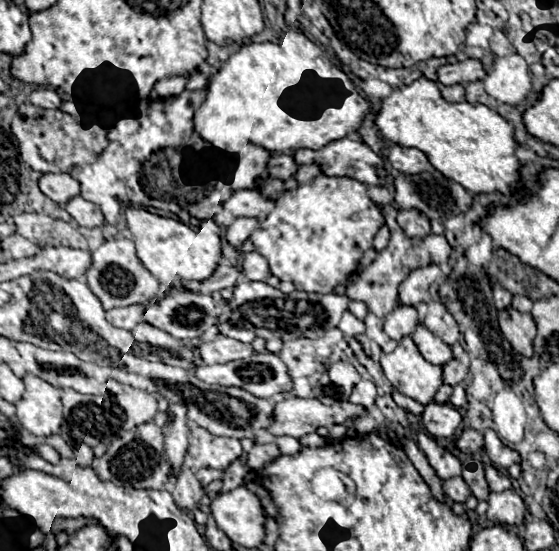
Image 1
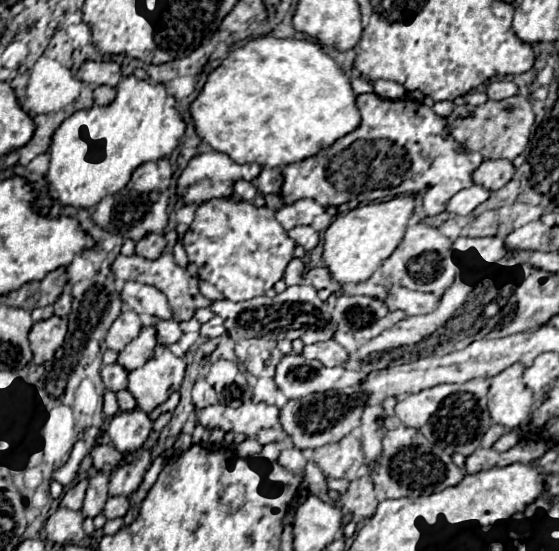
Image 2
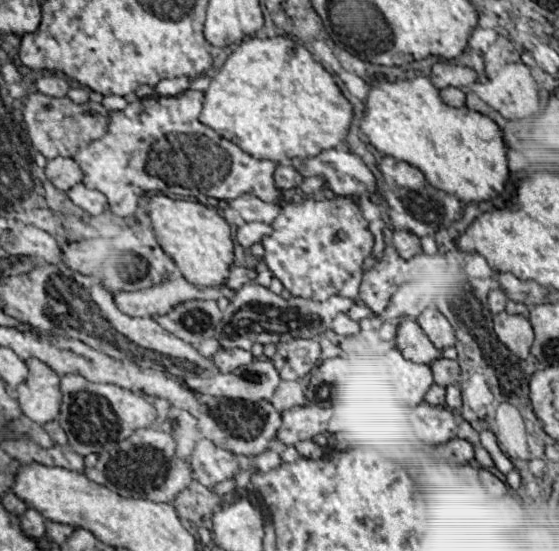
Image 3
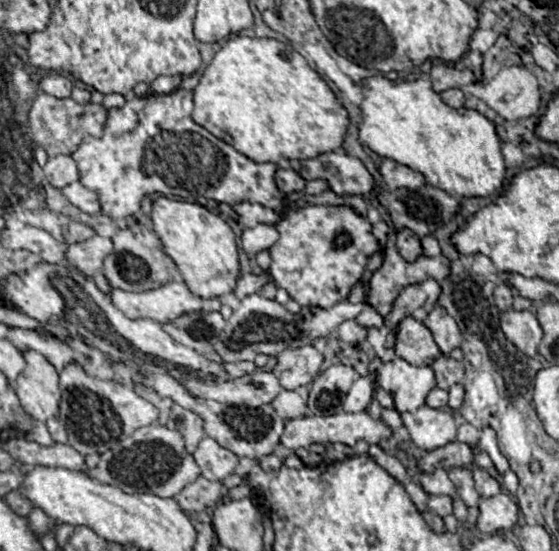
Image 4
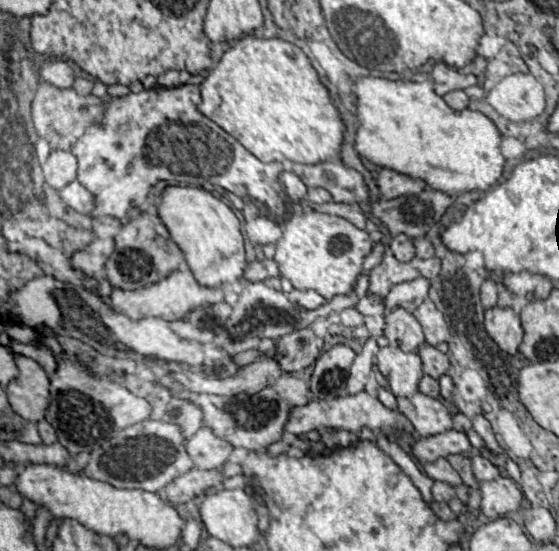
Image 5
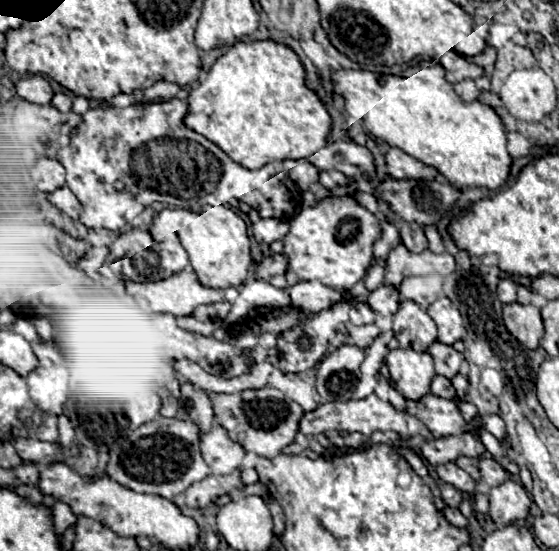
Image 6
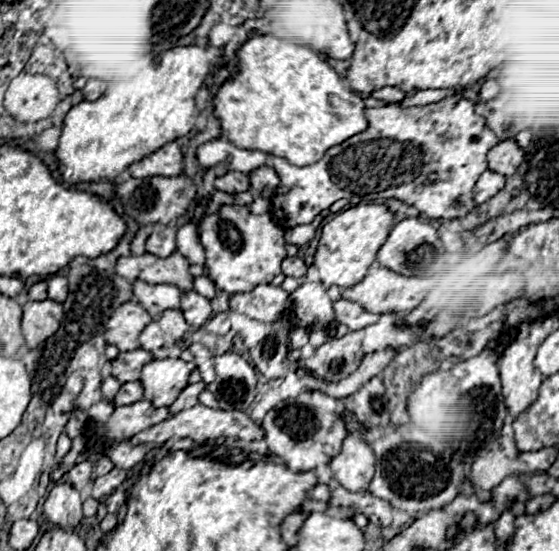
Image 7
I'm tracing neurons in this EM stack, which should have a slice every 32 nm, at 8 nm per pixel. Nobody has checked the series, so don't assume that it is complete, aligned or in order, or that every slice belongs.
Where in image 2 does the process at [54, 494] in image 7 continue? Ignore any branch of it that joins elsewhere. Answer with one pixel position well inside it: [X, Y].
[64, 526]

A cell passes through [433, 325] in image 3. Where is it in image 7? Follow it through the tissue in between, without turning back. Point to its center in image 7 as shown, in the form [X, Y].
[122, 331]

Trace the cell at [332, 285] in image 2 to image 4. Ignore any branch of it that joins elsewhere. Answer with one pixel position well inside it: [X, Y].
[246, 285]

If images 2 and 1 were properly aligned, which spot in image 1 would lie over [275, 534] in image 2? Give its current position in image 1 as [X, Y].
[284, 522]

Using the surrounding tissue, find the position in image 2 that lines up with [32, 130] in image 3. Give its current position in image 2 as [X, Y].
[526, 131]

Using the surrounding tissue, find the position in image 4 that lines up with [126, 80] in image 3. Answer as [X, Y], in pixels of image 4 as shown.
[125, 79]

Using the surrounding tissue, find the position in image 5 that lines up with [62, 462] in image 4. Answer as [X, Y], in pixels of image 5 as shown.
[51, 459]

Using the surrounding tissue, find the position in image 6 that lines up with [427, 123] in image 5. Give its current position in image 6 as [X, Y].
[437, 110]

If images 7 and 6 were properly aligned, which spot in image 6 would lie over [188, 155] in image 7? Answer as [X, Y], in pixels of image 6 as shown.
[378, 157]

